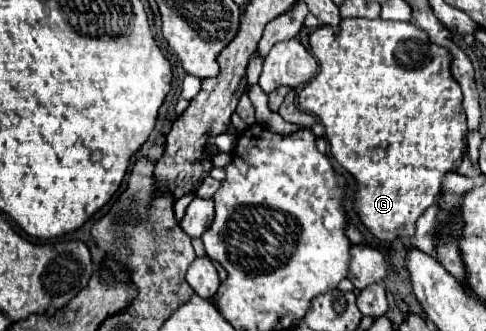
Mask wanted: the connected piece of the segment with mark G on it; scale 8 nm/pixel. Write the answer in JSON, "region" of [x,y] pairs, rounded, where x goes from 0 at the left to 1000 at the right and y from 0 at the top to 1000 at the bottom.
{"region":[[[704,57],[700,69],[700,100],[683,100],[683,82],[658,76],[638,100],[638,148],[642,166],[658,190],[658,221],[613,281],[613,323],[646,353],[658,360],[658,372],[671,384],[671,420],[679,432],[679,456],[687,480],[737,547],[737,577],[733,577],[733,637],[745,662],[745,674],[786,728],[807,728],[815,716],[831,710],[852,710],[852,680],[856,662],[889,619],[897,613],[905,571],[909,571],[909,541],[934,517],[938,492],[955,468],[955,414],[963,396],[959,378],[959,341],[951,323],[951,275],[947,251],[934,239],[926,196],[930,196],[930,166],[918,142],[897,136],[885,124],[881,100],[856,82],[852,69],[827,69],[827,63],[794,63],[794,57]]]}

